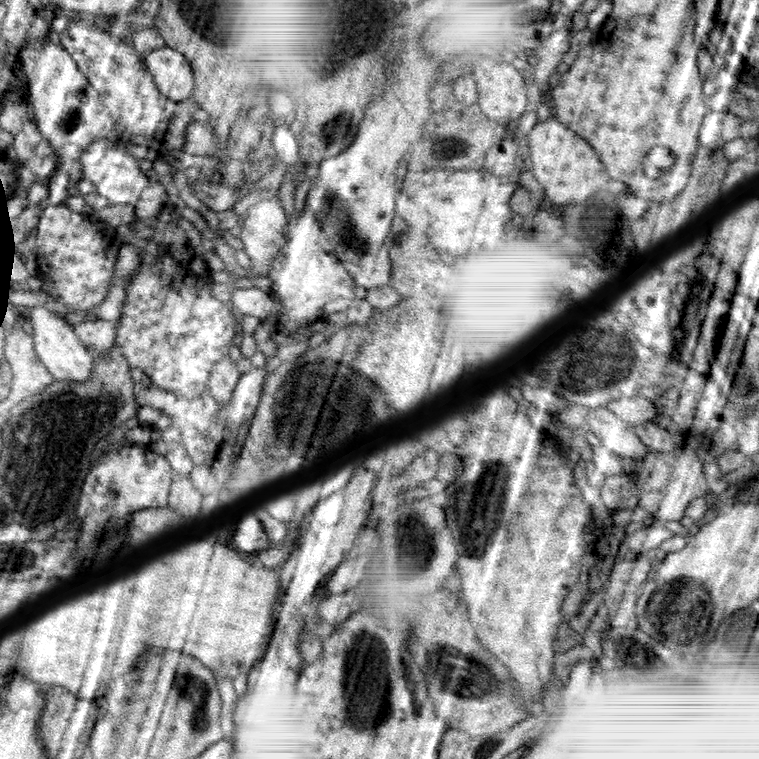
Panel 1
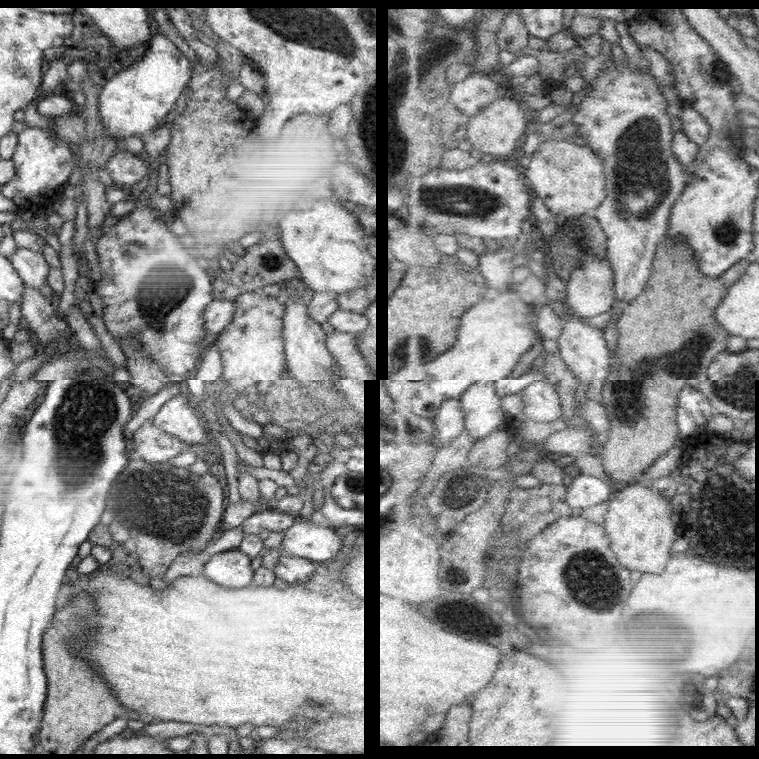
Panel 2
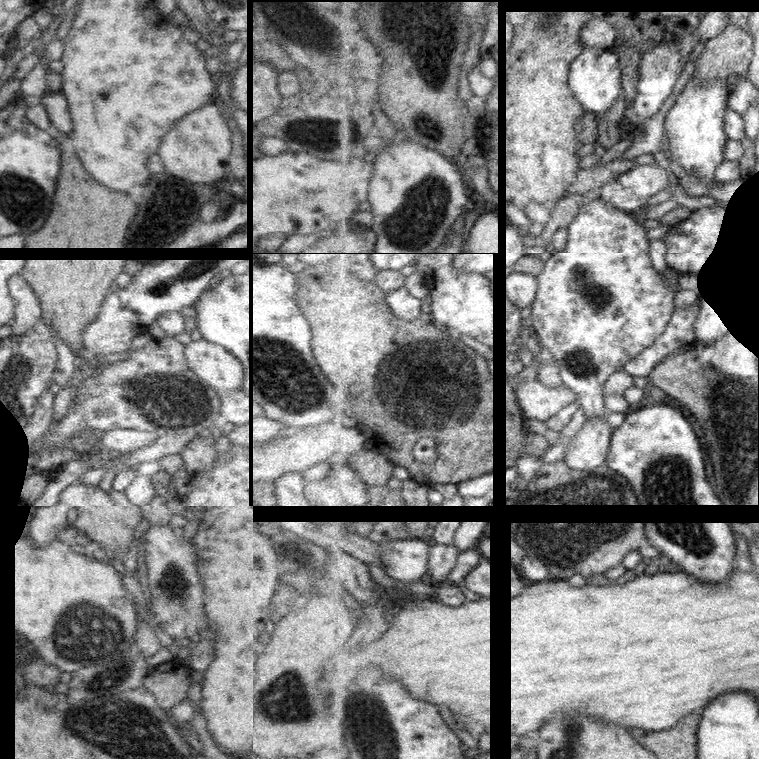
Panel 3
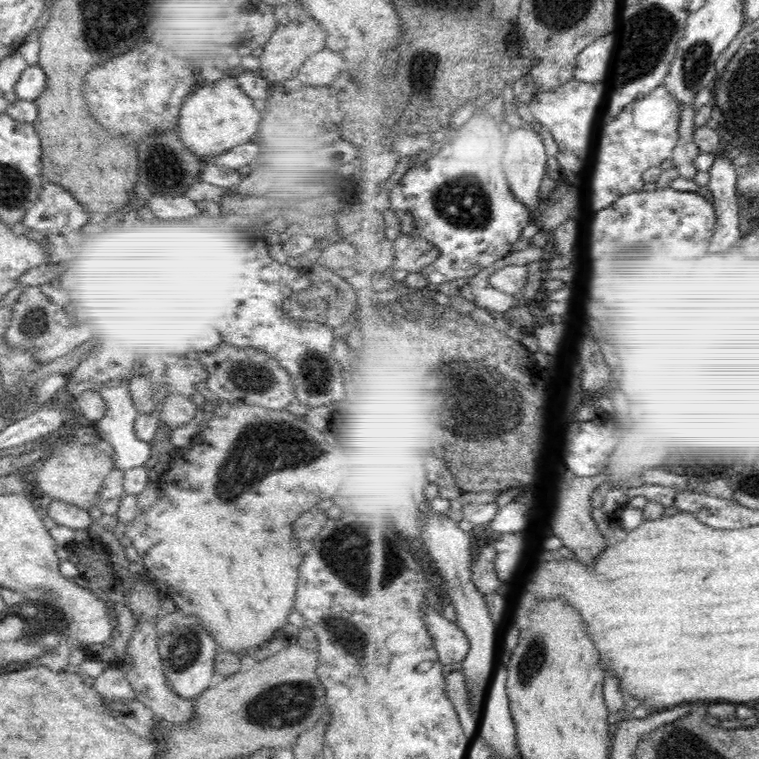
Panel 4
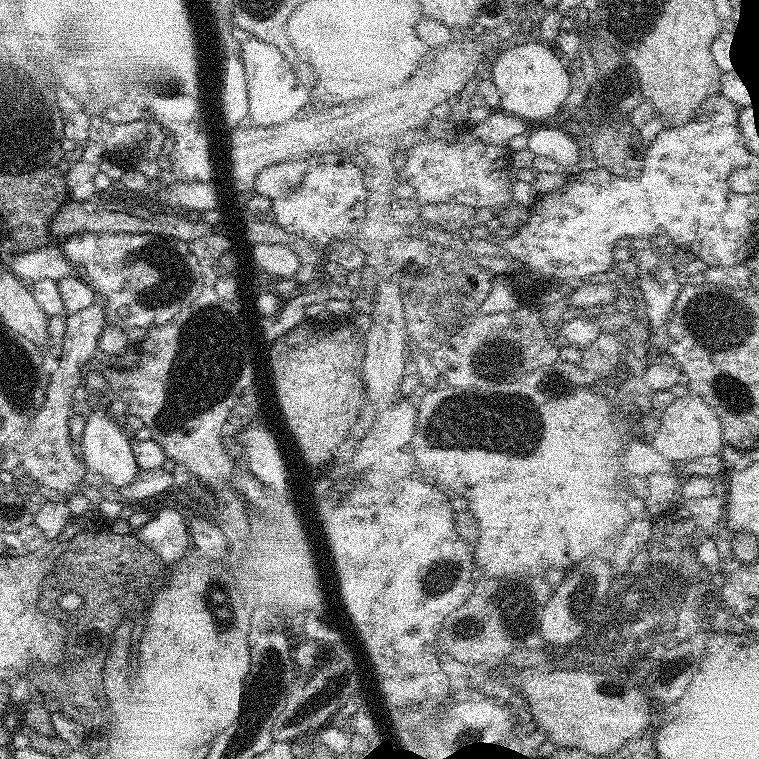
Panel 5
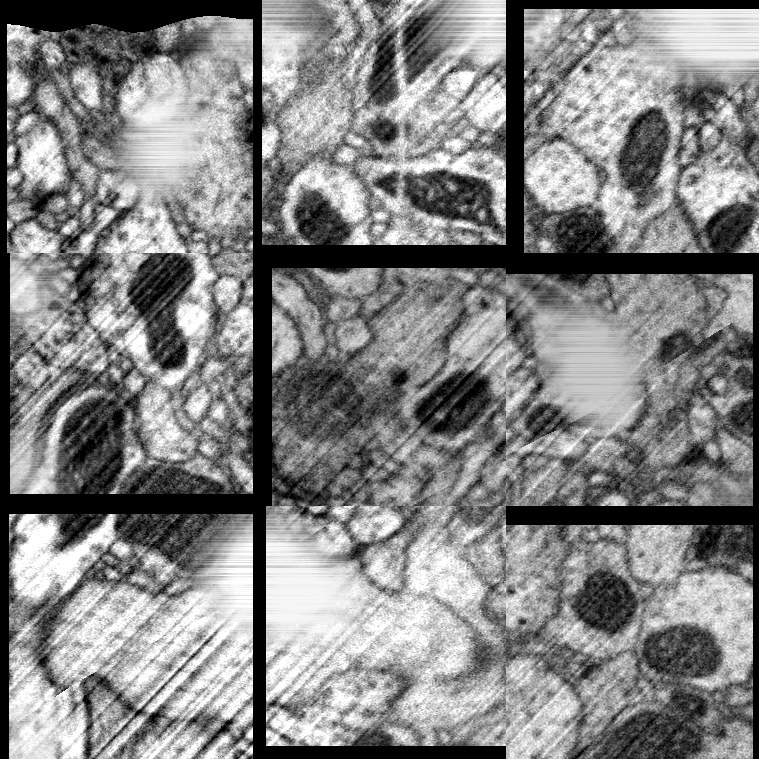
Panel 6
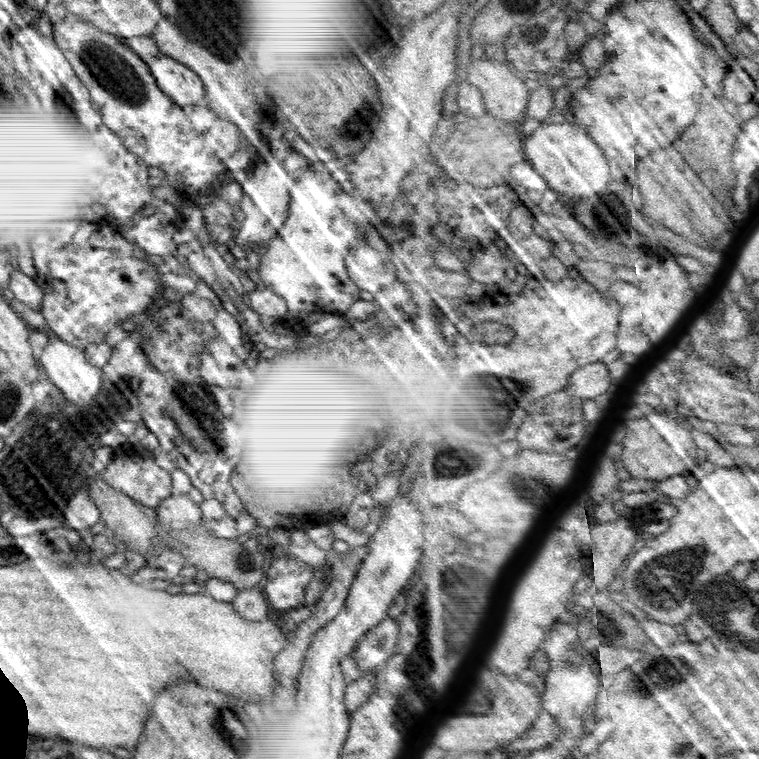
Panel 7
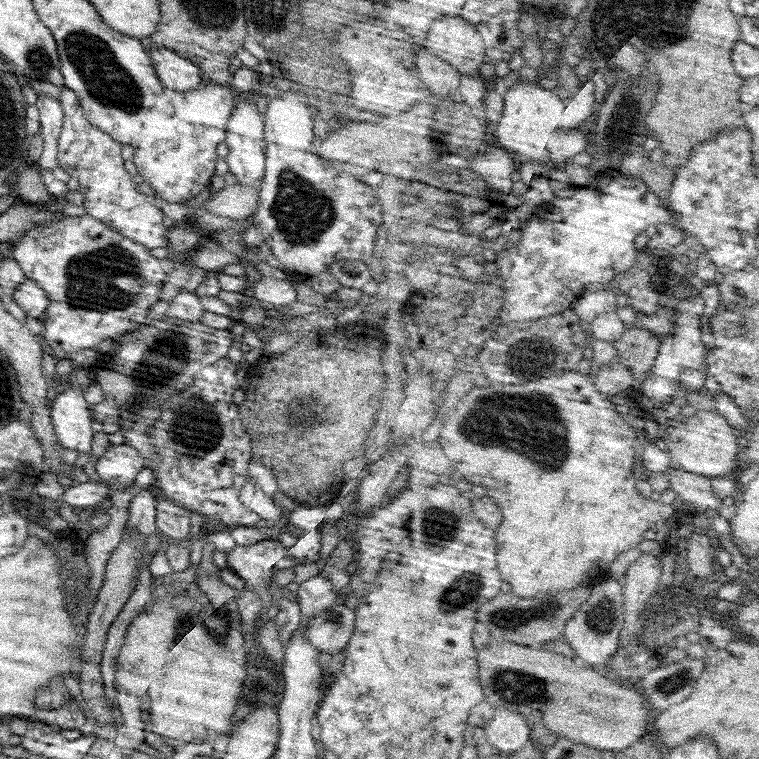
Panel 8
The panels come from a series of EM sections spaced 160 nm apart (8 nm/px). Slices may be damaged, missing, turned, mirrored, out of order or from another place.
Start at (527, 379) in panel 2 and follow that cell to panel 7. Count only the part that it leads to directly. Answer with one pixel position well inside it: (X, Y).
(595, 379)

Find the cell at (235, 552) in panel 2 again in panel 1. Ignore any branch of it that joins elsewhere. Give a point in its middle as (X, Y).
(249, 538)

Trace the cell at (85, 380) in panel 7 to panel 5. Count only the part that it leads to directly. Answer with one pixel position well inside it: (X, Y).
(105, 448)

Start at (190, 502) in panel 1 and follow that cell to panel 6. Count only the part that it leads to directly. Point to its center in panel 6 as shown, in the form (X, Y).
(161, 436)

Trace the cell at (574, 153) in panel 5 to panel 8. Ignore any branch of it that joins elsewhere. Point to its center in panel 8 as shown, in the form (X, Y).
(562, 144)

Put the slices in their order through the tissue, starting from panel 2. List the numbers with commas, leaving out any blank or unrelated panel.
2, 6, 3, 1, 7, 4, 8, 5

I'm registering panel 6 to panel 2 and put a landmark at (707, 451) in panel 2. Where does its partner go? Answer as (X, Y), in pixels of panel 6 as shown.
(718, 478)

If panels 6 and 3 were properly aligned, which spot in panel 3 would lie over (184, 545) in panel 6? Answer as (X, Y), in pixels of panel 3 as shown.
(574, 547)

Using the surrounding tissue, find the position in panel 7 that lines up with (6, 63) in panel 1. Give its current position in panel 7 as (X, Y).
(7, 78)

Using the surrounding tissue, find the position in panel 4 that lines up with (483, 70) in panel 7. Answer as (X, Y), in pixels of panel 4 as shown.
(301, 45)

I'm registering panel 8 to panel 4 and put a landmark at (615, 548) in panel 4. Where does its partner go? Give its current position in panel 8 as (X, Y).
(99, 571)

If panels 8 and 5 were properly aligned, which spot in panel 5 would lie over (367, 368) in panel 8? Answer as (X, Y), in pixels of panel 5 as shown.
(355, 341)

